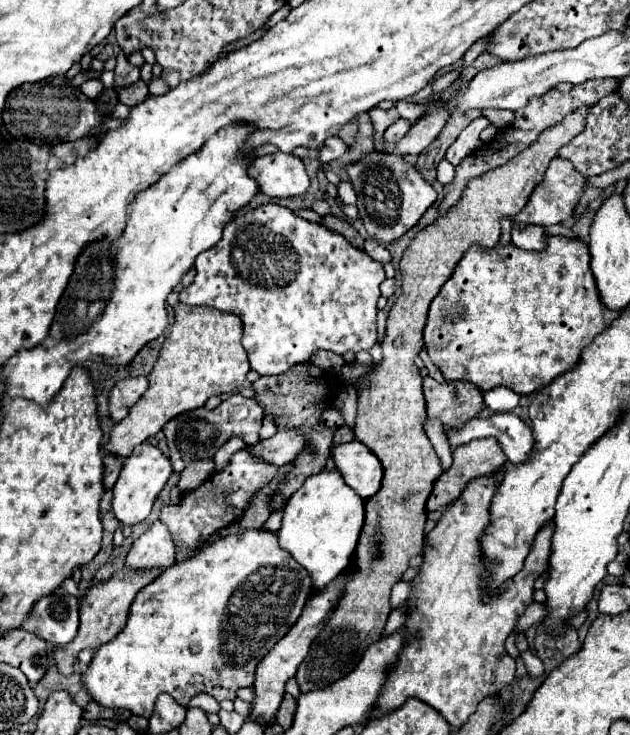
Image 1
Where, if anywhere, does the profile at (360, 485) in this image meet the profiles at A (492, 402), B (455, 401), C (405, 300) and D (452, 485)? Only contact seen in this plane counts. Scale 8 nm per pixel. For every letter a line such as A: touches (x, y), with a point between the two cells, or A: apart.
A: apart
B: apart
C: touches (379, 462)
D: apart

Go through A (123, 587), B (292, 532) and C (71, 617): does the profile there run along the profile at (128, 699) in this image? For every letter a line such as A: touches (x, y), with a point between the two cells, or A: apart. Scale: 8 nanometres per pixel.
A: touches (128, 612)
B: touches (295, 560)
C: apart

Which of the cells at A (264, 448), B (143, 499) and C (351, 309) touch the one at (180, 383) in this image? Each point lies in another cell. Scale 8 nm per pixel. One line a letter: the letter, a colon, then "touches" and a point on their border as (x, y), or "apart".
A: apart
B: touches (133, 449)
C: touches (230, 313)

